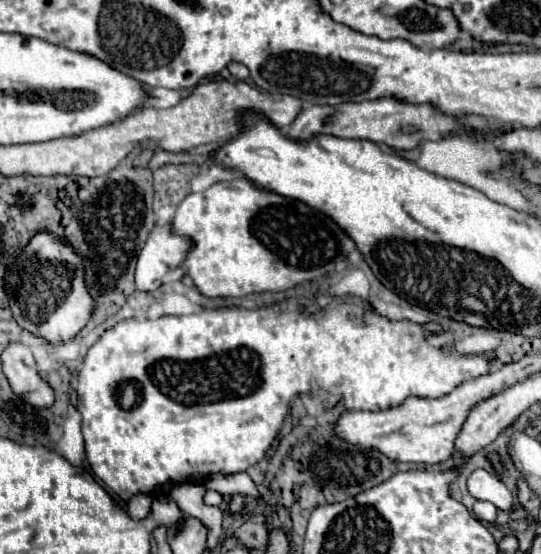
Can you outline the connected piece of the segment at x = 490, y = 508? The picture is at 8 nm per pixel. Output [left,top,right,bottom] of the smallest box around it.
[474,501,496,523]

